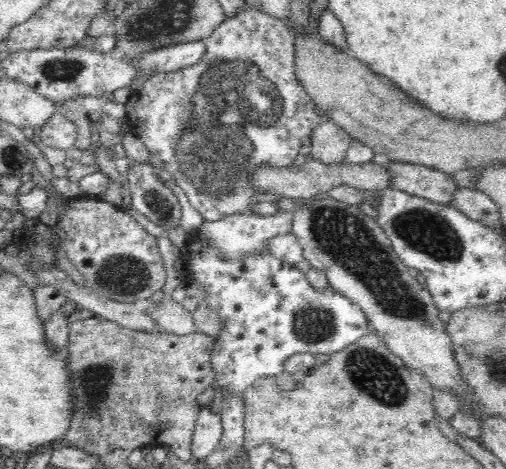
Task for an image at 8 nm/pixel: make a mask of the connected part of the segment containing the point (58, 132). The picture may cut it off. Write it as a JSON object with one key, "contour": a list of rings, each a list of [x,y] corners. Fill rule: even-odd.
{"contour":[[[54,111],[40,127],[41,132],[37,141],[46,147],[55,147],[64,151],[74,148],[76,135],[78,135],[76,124],[66,119],[58,111]]]}

